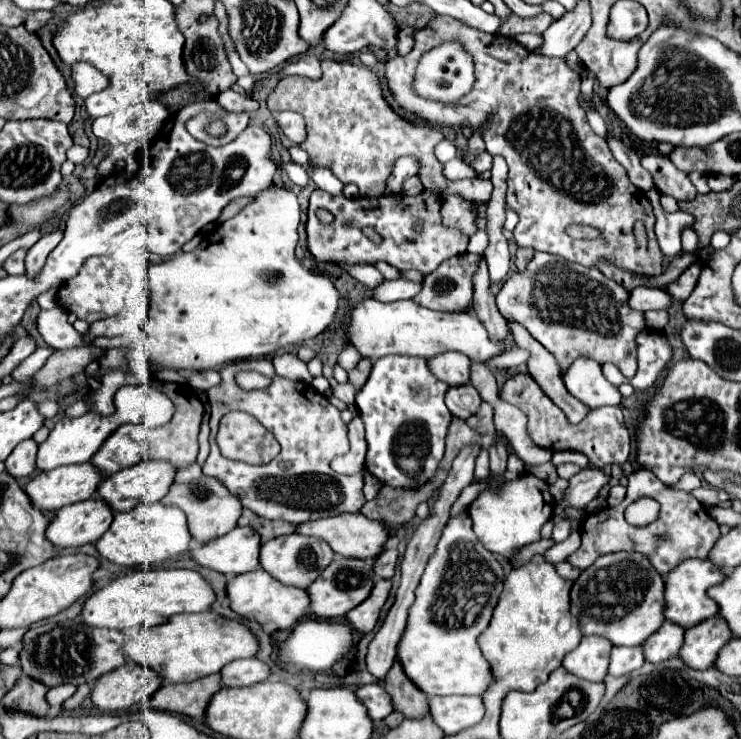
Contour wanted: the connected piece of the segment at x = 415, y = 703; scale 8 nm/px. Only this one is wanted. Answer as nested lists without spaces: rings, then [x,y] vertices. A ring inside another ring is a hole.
[[[398,661],[388,671],[388,677],[384,681],[384,689],[388,689],[388,693],[392,697],[394,711],[402,713],[406,719],[408,717],[420,719],[428,713],[428,697],[412,685],[412,681],[404,675]]]

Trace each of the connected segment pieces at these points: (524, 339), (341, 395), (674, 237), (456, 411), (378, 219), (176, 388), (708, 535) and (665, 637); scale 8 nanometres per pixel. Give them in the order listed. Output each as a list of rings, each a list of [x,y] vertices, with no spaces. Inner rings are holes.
[[[508,319],[508,327],[512,329],[512,335],[516,337],[516,345],[520,349],[530,351],[530,359],[526,363],[530,377],[540,385],[540,389],[566,413],[570,423],[578,423],[586,417],[588,407],[582,405],[580,401],[576,401],[564,387],[562,383],[562,375],[558,369],[556,359],[552,357],[552,353],[548,349],[544,349],[530,333],[526,327],[522,327],[520,323]]]
[[[346,383],[346,385],[336,385],[336,387],[334,387],[334,397],[338,397],[340,401],[344,401],[346,405],[354,403],[354,395],[356,395],[356,389],[354,389],[350,383]]]
[[[650,189],[646,193],[654,215],[656,215],[656,239],[658,245],[662,249],[662,253],[666,257],[676,257],[682,251],[680,245],[680,231],[684,225],[690,223],[690,215],[684,211],[676,211],[676,213],[666,213],[660,205],[660,197],[658,197],[658,189]]]
[[[460,385],[460,387],[450,387],[446,391],[446,405],[452,415],[468,419],[480,409],[482,399],[472,385]]]
[[[316,189],[310,197],[310,207],[308,207],[308,221],[306,221],[306,235],[308,235],[308,251],[312,253],[312,257],[318,263],[334,263],[334,265],[374,265],[378,261],[386,261],[398,269],[416,269],[420,273],[430,273],[436,269],[436,265],[440,265],[442,261],[446,261],[448,257],[456,257],[460,253],[466,251],[468,245],[468,237],[462,235],[456,229],[446,229],[440,225],[440,197],[432,191],[422,191],[420,195],[408,197],[408,195],[398,195],[398,197],[334,197],[326,191]],[[324,207],[328,211],[332,211],[336,215],[334,223],[324,227],[318,217],[316,217],[316,209]],[[422,221],[422,231],[416,231],[416,223]],[[372,225],[382,237],[382,245],[374,245],[372,241],[368,241],[368,237],[362,233],[362,227]]]
[[[154,379],[156,389],[160,389],[162,393],[166,393],[176,411],[172,415],[172,419],[162,425],[162,427],[154,427],[148,429],[144,425],[132,425],[132,423],[124,423],[120,425],[102,445],[102,449],[98,449],[94,453],[94,457],[90,459],[90,463],[102,473],[102,477],[108,477],[120,469],[132,467],[142,459],[154,459],[154,461],[166,461],[170,463],[176,471],[190,467],[192,463],[196,463],[196,455],[198,455],[198,431],[200,431],[200,421],[204,415],[204,405],[202,401],[196,397],[196,393],[192,391],[190,385],[180,385],[180,383],[166,383],[166,381],[158,381]]]
[[[638,469],[638,471],[632,471],[628,475],[628,491],[626,491],[624,501],[616,507],[604,507],[596,513],[590,513],[582,521],[580,535],[582,535],[582,545],[578,547],[578,551],[574,551],[566,559],[576,569],[588,569],[598,557],[608,555],[608,553],[638,551],[638,553],[644,553],[650,559],[652,567],[660,575],[666,575],[684,559],[692,559],[692,557],[694,559],[706,559],[712,545],[720,539],[720,527],[706,513],[706,509],[698,503],[698,499],[694,499],[693,495],[664,485],[648,469]],[[640,497],[656,499],[662,505],[660,517],[646,527],[632,527],[624,521],[624,509]]]
[[[664,621],[662,627],[644,641],[644,657],[648,663],[660,663],[670,657],[676,657],[684,641],[684,629],[678,625],[672,625],[670,621]]]

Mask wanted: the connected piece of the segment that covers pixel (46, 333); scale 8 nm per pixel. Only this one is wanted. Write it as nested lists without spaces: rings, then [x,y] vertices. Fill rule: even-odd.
[[[62,307],[52,311],[40,311],[38,315],[38,331],[44,341],[52,349],[70,349],[70,347],[86,347],[84,335],[78,333],[68,321],[68,313]]]

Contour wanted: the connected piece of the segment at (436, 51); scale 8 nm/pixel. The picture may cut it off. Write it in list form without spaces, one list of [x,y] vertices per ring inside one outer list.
[[[446,41],[424,53],[416,65],[412,91],[424,99],[440,101],[440,103],[458,103],[464,95],[470,93],[474,85],[474,61],[472,55],[464,49],[460,41]]]

